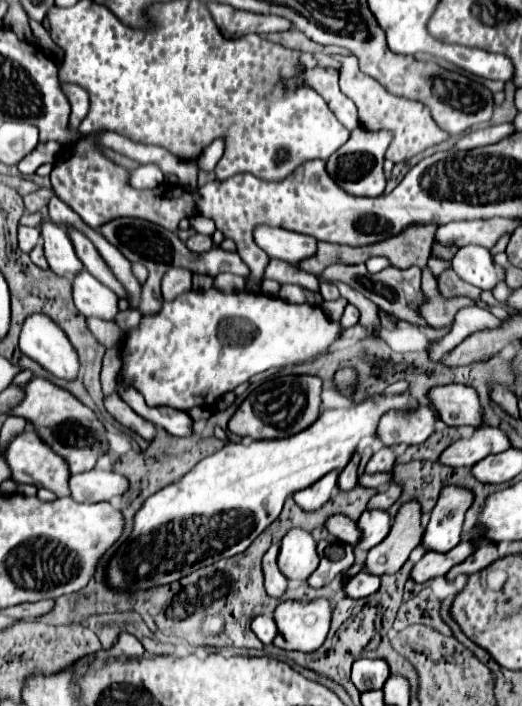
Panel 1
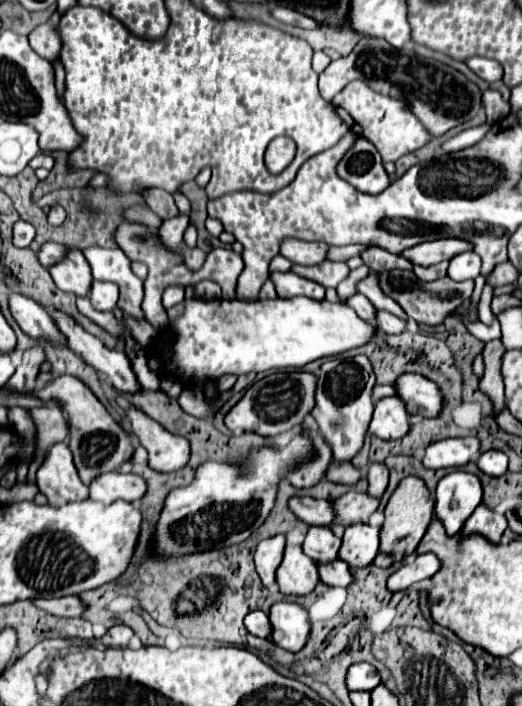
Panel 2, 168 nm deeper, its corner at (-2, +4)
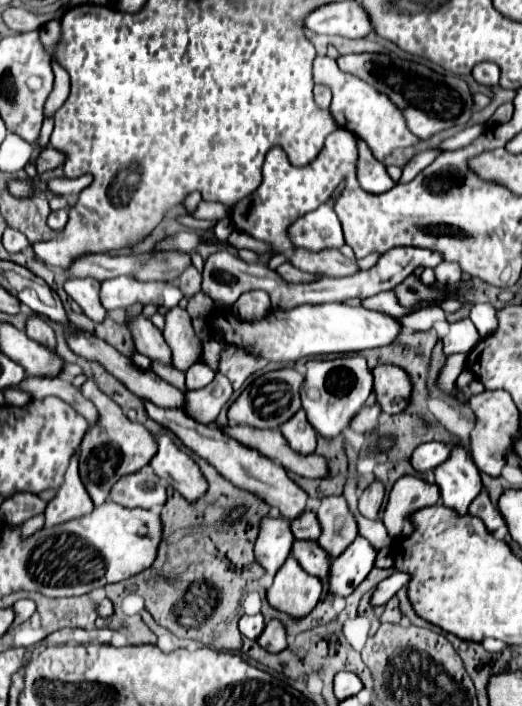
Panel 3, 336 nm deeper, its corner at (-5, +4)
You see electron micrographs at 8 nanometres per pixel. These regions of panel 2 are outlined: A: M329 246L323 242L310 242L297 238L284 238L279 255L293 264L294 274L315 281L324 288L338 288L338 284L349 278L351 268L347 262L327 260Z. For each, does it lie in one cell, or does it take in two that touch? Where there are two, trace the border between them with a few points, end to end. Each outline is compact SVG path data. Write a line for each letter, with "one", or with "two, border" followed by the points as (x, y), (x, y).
A: two, border (326, 260), (324, 259), (316, 264), (309, 265), (293, 264)

